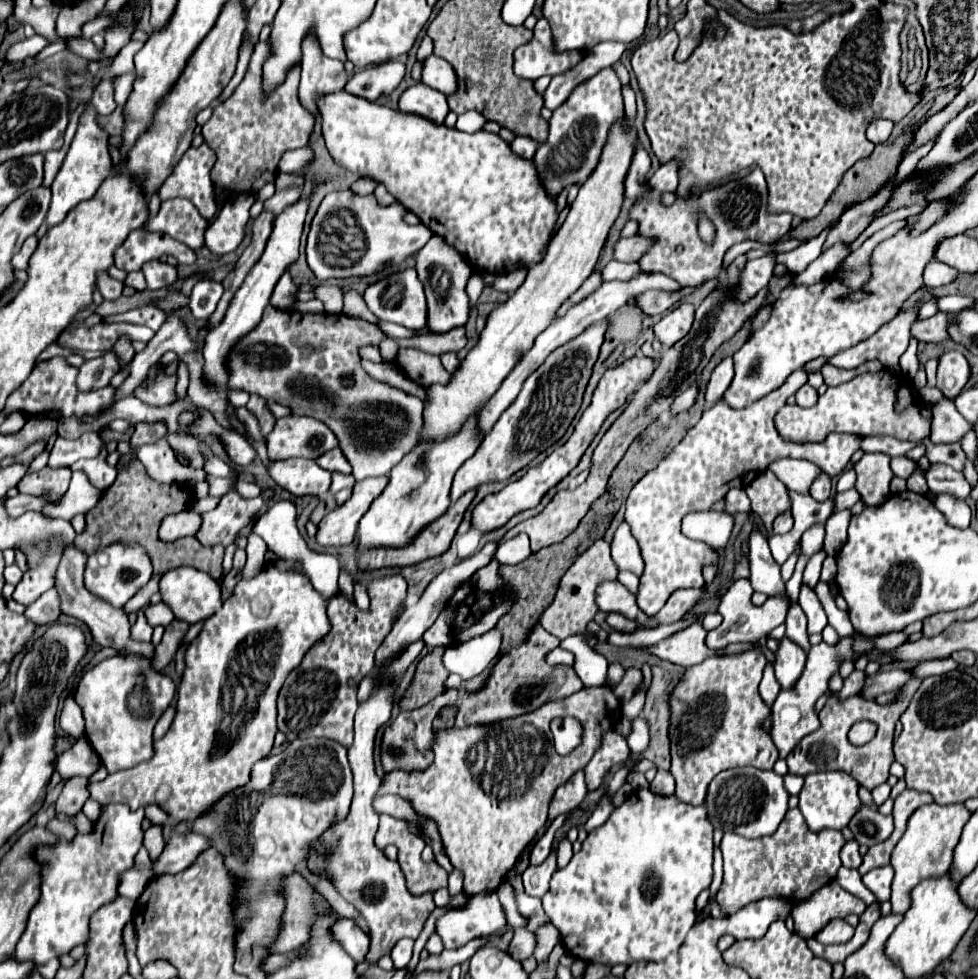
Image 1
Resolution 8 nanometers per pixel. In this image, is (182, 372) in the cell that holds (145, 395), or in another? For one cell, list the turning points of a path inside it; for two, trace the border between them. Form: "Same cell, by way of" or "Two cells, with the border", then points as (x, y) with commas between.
Two cells, with the border (175, 375), (175, 403)

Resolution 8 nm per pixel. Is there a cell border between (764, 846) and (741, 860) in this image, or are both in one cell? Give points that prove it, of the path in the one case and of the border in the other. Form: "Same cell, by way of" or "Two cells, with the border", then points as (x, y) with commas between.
Same cell, by way of (754, 854)

